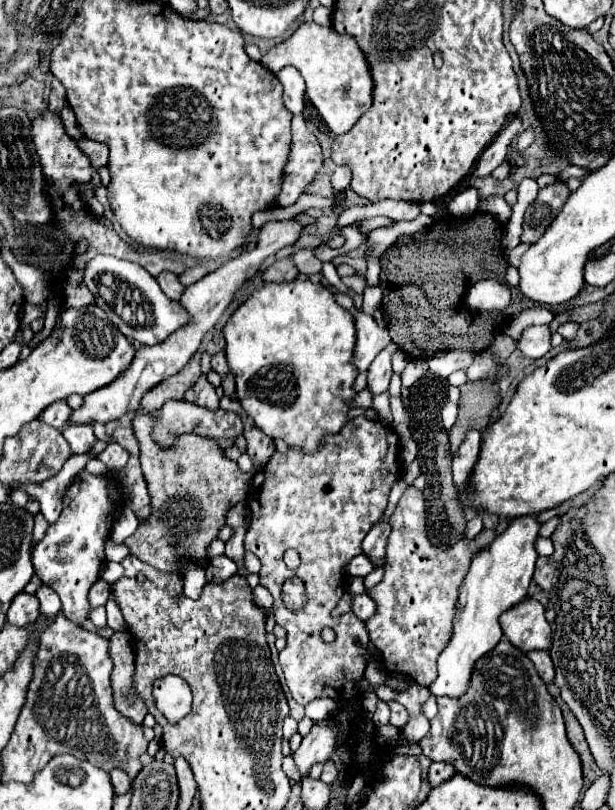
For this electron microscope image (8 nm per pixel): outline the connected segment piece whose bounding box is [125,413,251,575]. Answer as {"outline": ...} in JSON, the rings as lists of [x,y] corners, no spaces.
{"outline":[[[137,413],[133,419],[133,431],[141,445],[141,467],[151,497],[151,515],[125,539],[125,545],[143,563],[167,573],[181,571],[183,575],[185,567],[181,559],[195,561],[203,567],[209,565],[207,547],[225,525],[227,511],[247,499],[251,475],[243,473],[235,461],[225,457],[217,439],[195,433],[179,437],[175,449],[163,453],[151,441],[151,417]]]}

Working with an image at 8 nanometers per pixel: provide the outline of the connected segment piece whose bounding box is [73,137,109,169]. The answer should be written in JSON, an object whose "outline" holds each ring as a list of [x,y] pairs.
{"outline":[[[73,137],[77,141],[77,145],[81,147],[81,151],[89,157],[91,161],[91,167],[93,169],[101,169],[105,163],[107,163],[107,147],[101,145],[101,143],[95,143],[91,139],[81,139],[81,137]]]}

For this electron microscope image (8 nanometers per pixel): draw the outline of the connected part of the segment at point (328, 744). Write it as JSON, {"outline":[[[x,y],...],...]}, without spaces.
{"outline":[[[327,717],[323,721],[317,721],[309,735],[303,737],[301,747],[297,753],[293,753],[293,761],[299,767],[301,775],[309,773],[311,765],[317,761],[327,761],[337,745],[337,725],[333,717]]]}

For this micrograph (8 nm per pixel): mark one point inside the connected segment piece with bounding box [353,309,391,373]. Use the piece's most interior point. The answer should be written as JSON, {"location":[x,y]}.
{"location":[371,338]}

